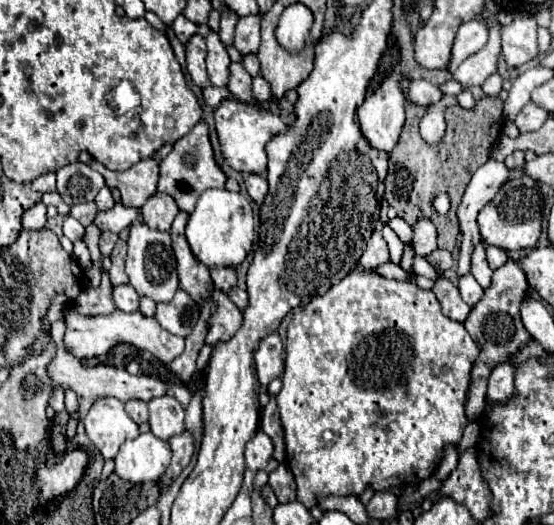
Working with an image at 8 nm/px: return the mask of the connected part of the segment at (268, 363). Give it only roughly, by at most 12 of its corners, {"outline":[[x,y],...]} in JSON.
{"outline":[[277,332],[265,336],[255,352],[261,390],[281,378],[285,346]]}

